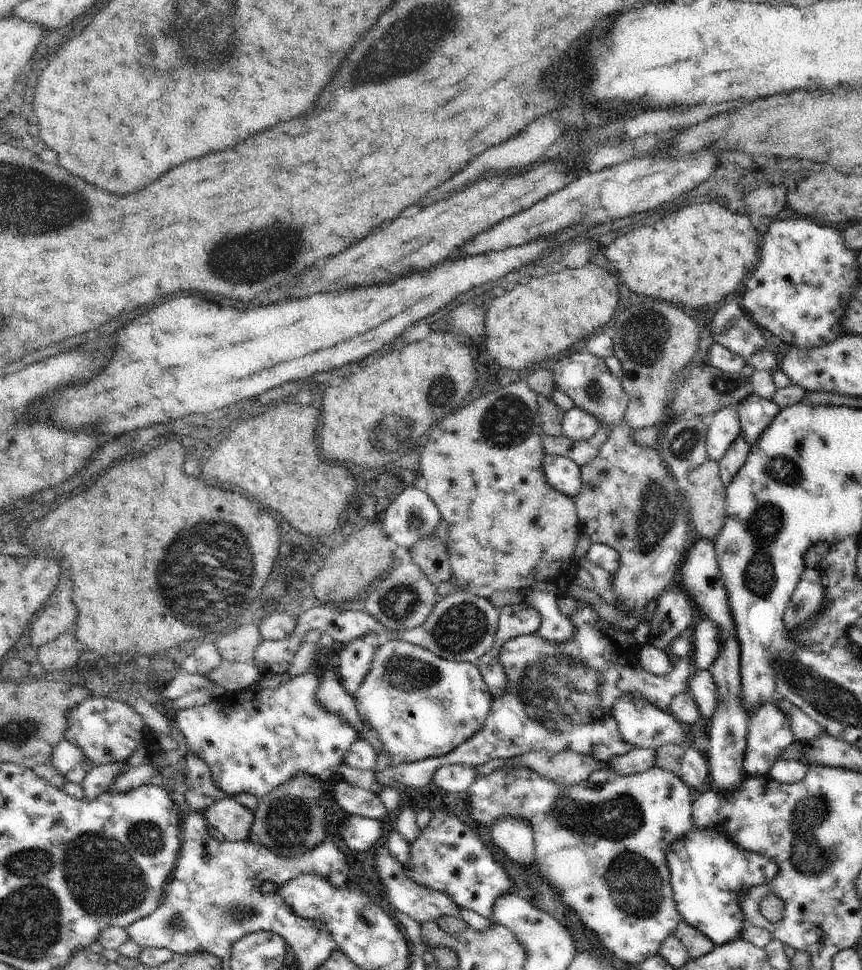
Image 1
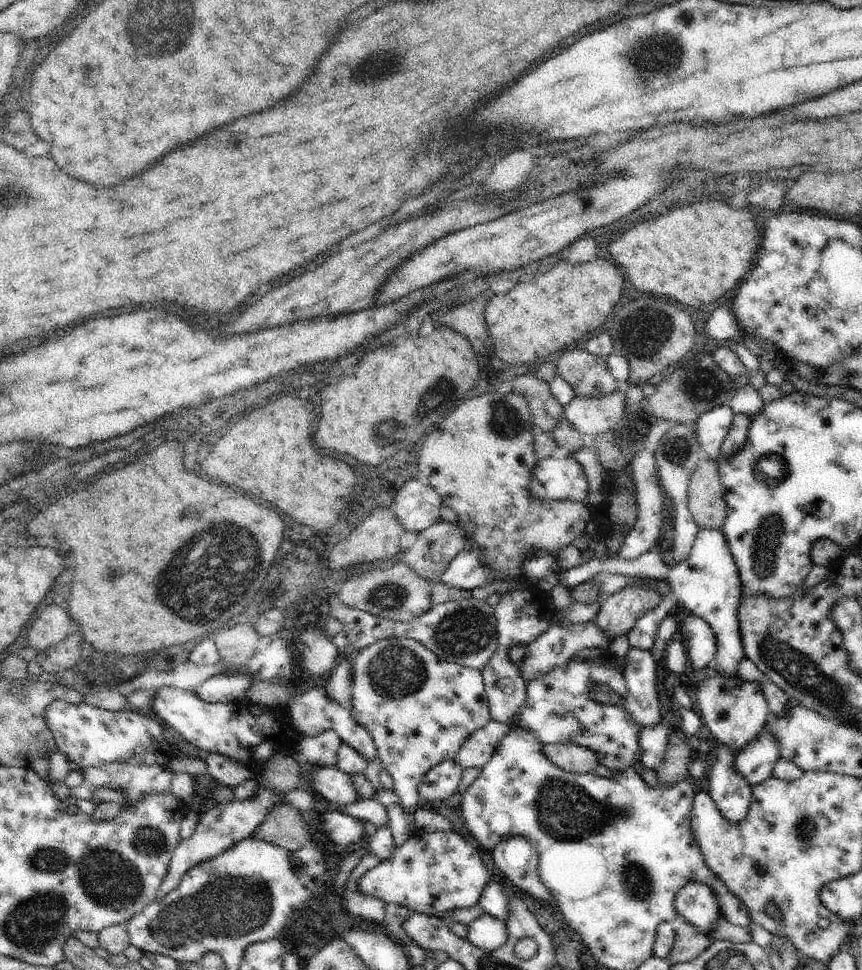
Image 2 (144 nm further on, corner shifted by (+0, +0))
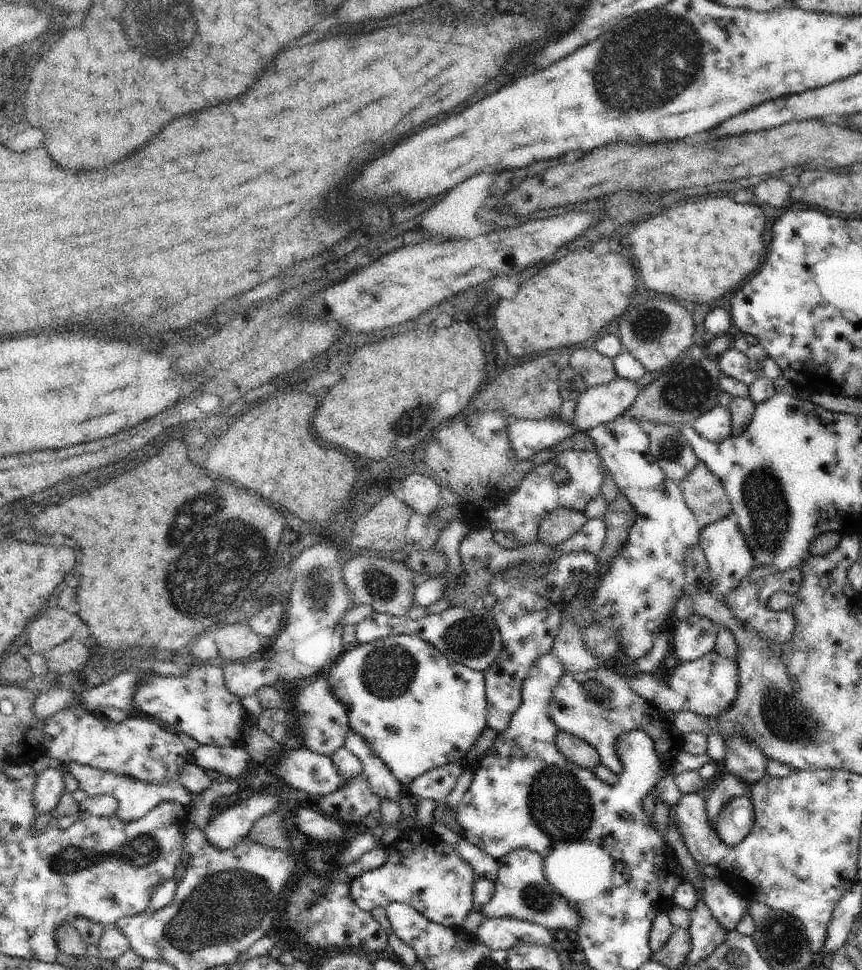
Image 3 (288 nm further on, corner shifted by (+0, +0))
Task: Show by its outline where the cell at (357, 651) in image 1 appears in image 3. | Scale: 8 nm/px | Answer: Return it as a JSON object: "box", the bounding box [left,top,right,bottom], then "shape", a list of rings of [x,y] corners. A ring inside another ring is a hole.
{"box":[295,676,349,758],"shape":[[[321,676],[317,678],[317,682],[301,690],[297,696],[295,710],[297,710],[297,722],[305,750],[331,758],[333,752],[345,744],[345,738],[349,734],[349,714],[347,708],[333,696],[333,686],[329,682],[329,676]]]}

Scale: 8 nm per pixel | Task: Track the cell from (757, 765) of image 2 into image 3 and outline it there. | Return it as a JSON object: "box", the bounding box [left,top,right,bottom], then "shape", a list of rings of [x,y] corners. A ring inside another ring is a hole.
{"box":[705,774,749,826],"shape":[[[723,774],[717,782],[713,782],[711,790],[705,794],[707,816],[709,816],[711,824],[715,826],[723,804],[727,804],[733,798],[747,796],[747,794],[749,794],[749,782],[745,782],[743,778],[739,778],[735,774]]]}

